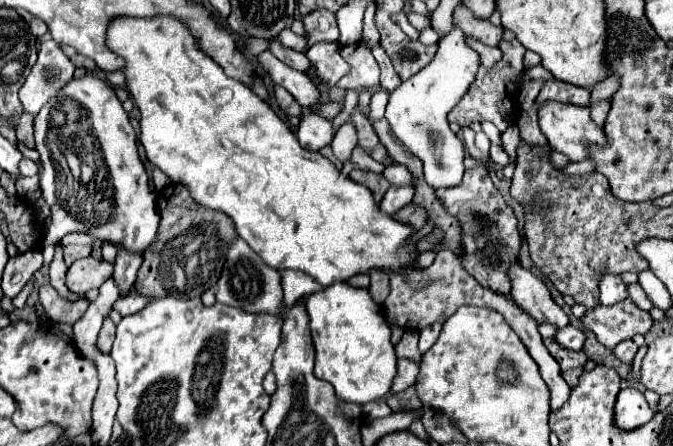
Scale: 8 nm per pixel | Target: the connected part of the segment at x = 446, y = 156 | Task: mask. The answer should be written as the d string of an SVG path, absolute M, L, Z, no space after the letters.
M454 27L439 39L439 49L435 53L433 63L421 69L411 79L403 81L391 95L387 103L387 121L395 133L395 137L423 161L425 181L433 189L455 187L461 183L465 173L465 145L463 141L449 129L447 115L461 101L469 85L473 83L479 69L479 55L465 43L465 33Z

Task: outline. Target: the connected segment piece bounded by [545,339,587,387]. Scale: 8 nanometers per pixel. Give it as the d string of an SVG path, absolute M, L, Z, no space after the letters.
M545 339L545 345L547 345L549 353L553 355L553 359L559 363L561 375L567 381L567 385L575 387L577 385L577 371L583 369L583 365L587 361L587 355L583 351L563 349L555 339Z

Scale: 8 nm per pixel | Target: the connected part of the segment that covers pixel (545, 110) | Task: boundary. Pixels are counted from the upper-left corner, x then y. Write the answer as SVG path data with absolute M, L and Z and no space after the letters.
M549 101L539 111L539 125L541 125L541 131L547 137L549 145L555 151L565 153L571 161L585 161L589 157L589 147L591 145L605 145L607 143L605 131L603 131L603 127L595 125L595 121L589 115L589 107Z

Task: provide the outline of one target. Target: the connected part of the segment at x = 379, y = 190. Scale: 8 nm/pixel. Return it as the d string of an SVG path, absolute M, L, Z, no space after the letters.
M355 169L355 171L351 171L349 177L353 177L357 183L363 183L365 187L369 187L373 191L377 201L381 201L385 191L389 189L389 181L383 175L377 175L377 173L371 173L371 171L359 171L359 169Z

